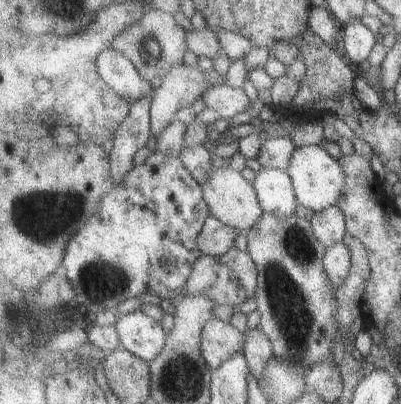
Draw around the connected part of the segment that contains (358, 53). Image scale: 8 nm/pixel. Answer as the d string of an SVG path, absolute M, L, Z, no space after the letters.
M359 21L345 26L343 33L341 51L356 64L364 62L378 42L376 34Z

